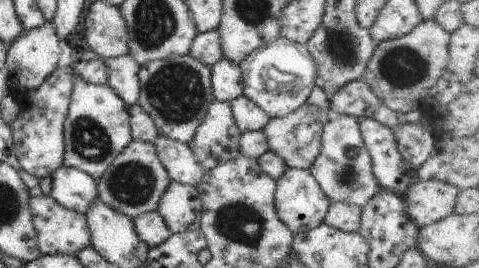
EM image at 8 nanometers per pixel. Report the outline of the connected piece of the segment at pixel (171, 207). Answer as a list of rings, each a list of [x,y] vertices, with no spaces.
[[[170,181],[155,211],[164,219],[172,235],[198,229],[201,215],[201,202],[198,189],[194,185]]]

